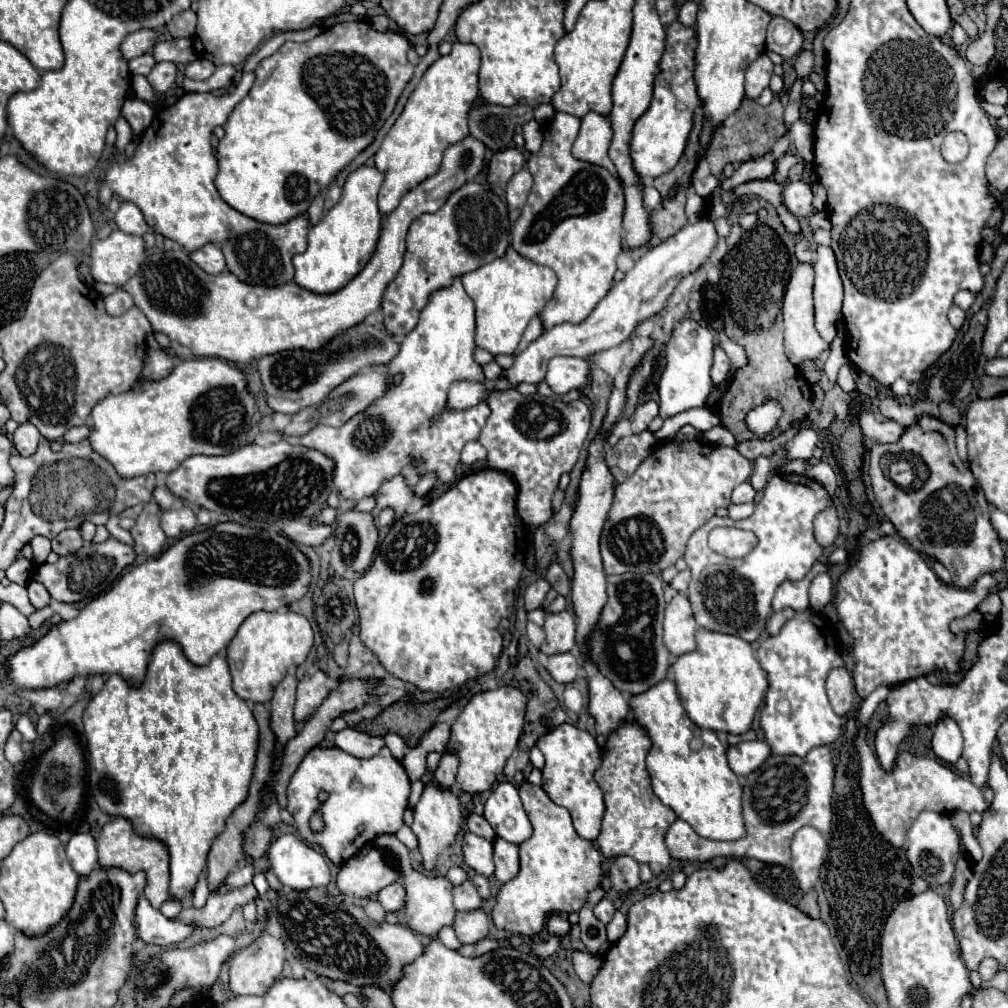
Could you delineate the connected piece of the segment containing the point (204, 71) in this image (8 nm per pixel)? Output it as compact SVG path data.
M197 59L197 61L193 61L193 63L189 63L185 67L185 77L195 79L195 81L205 81L205 79L209 79L213 75L213 71L215 71L215 65L211 61Z

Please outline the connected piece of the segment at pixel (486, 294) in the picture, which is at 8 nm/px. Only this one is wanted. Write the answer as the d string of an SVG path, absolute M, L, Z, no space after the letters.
M509 247L503 257L483 265L477 271L463 275L461 283L477 309L477 347L493 355L513 355L527 323L535 315L539 315L545 303L553 297L557 287L557 275L553 273L553 269L537 265Z

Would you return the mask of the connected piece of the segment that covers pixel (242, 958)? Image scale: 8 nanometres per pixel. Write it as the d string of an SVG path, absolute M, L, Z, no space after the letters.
M265 933L249 949L229 961L229 987L233 995L261 995L281 975L285 963L283 941Z

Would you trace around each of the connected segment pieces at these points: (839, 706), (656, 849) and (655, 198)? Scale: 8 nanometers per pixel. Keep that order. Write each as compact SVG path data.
M841 667L841 669L833 669L827 677L827 697L831 701L833 711L839 717L847 717L849 711L853 709L853 697L855 689L853 689L853 677L851 673Z
M629 715L619 729L611 731L603 747L603 763L595 773L595 781L605 795L605 817L597 837L597 845L605 857L629 855L637 863L649 865L653 875L665 871L671 855L665 847L665 833L677 819L675 811L659 801L651 789L651 779L645 767L645 757L651 749L647 731Z
M651 179L645 181L643 183L643 205L645 205L645 209L649 209L649 211L659 209L661 203L663 203L663 199L661 199L659 191L653 187L653 181Z

